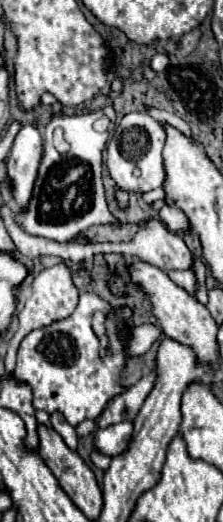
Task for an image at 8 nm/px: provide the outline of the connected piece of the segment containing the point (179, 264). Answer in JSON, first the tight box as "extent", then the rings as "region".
{"extent":[124,221,192,269],"region":[[[148,221],[136,233],[136,237],[126,243],[124,253],[138,255],[158,269],[190,269],[192,253],[186,243],[162,227],[160,221]]]}

